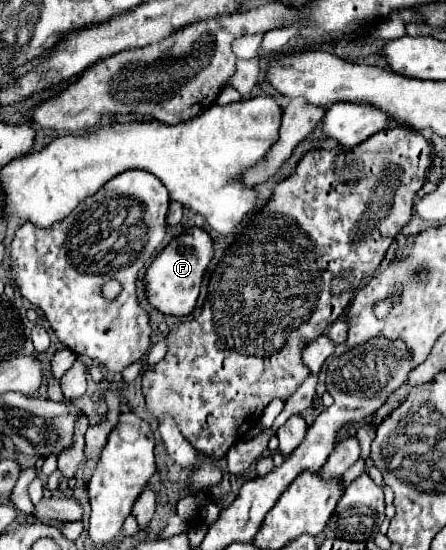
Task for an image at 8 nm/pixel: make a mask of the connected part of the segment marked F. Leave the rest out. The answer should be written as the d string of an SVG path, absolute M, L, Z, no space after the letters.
M193 227L171 239L169 245L161 251L161 255L149 265L145 273L145 295L147 301L163 315L185 317L195 309L199 287L203 281L203 273L213 259L213 241L205 229Z

